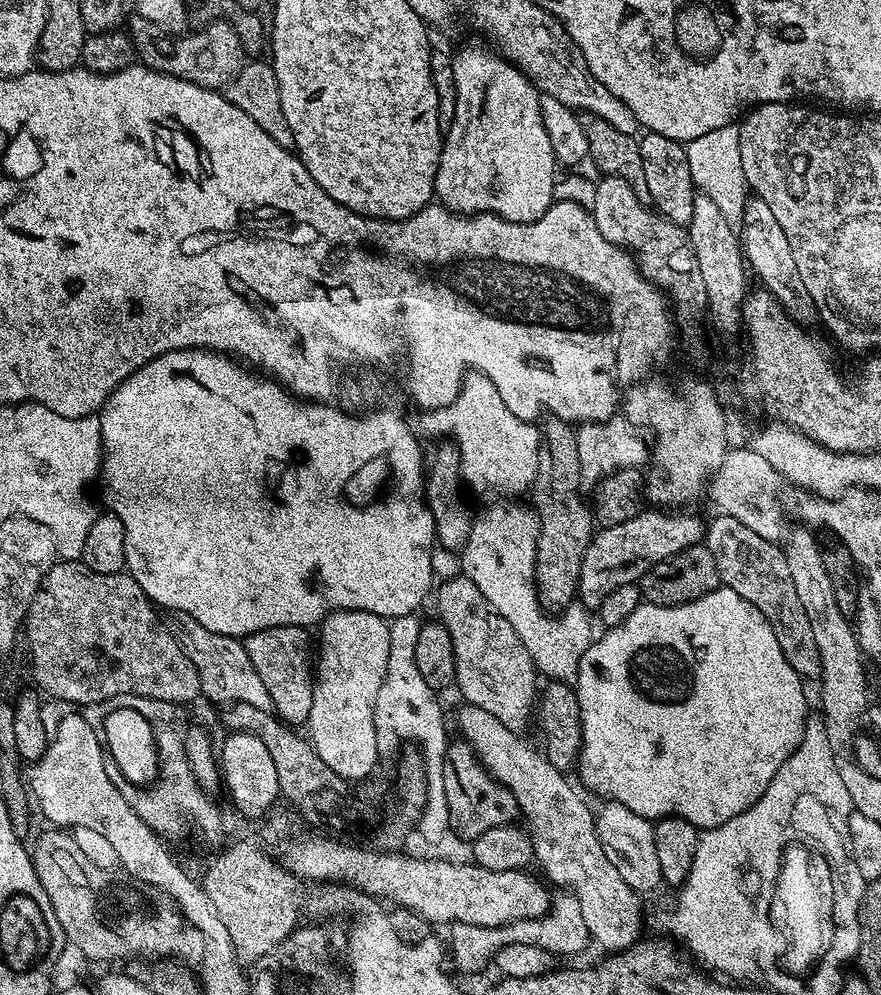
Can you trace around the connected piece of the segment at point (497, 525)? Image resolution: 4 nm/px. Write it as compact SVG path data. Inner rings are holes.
M492 504L481 516L479 513L473 519L470 538L466 538L466 546L459 553L458 560L464 563L463 575L468 576L478 590L482 590L482 598L486 598L493 610L514 626L536 664L537 673L551 681L572 682L578 674L582 654L590 650L594 631L591 622L584 616L564 616L561 620L543 616L546 614L541 611L542 605L536 594L536 543L539 533L540 524L531 507ZM507 524L512 527L508 544L499 544L496 540L503 538Z

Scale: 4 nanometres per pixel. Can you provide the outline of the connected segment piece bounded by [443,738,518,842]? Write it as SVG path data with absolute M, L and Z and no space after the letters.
M456 738L449 743L445 751L444 772L449 826L451 831L455 834L457 832L465 842L475 840L480 833L499 824L513 823L518 812L515 798L508 793L503 784L496 783L481 768L475 752L463 740Z

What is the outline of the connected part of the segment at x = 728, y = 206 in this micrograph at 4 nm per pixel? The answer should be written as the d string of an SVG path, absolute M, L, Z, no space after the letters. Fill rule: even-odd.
M727 124L702 138L687 141L690 174L697 189L706 198L711 198L718 205L718 210L726 216L726 222L739 225L744 218L744 207L750 199L750 189L746 174L742 174L742 150L740 149L740 129L736 124Z

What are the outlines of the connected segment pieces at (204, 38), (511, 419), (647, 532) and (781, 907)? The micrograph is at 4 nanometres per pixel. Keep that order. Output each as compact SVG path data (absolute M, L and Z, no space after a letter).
M132 14L127 17L126 31L136 47L136 59L155 72L170 74L203 88L222 90L238 75L246 63L246 53L238 34L224 20L213 19L205 28L187 34L170 34L149 19Z
M465 372L454 402L444 408L425 411L421 416L424 416L420 420L421 433L451 438L460 449L460 475L469 489L484 492L493 488L496 492L524 493L531 489L538 470L539 427L510 414L510 406L502 402L498 386L494 386L483 372Z
M642 510L634 518L626 518L626 522L618 522L609 528L601 527L595 533L586 546L586 554L582 558L580 567L580 587L578 589L578 600L581 600L586 607L592 610L599 609L601 602L610 594L610 590L618 590L618 586L623 584L634 584L639 582L658 562L686 550L690 546L701 543L706 531L705 521L699 520L696 516L691 516L688 510Z
M792 839L784 848L779 848L779 852L780 878L770 898L768 920L770 924L780 924L794 938L794 948L788 952L788 968L806 968L808 964L816 963L820 944L824 944L824 940L820 940L820 924L816 924L816 920L820 920L816 912L824 912L824 900L828 900L828 896L816 888L816 884L824 884L824 880L820 880L820 854L808 842Z

